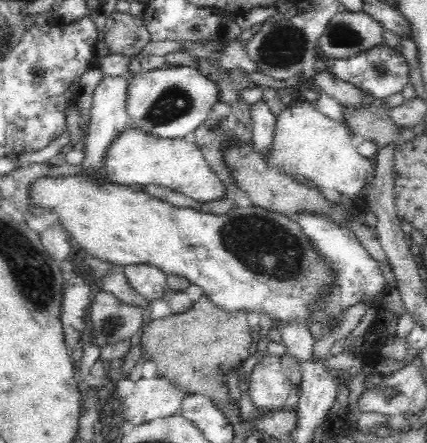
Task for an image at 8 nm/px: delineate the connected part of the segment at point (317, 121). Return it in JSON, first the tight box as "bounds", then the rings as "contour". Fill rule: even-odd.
{"bounds":[270,101,373,198],"contour":[[[303,101],[297,106],[286,107],[276,116],[270,146],[272,164],[285,174],[302,175],[332,196],[345,194],[349,198],[359,198],[373,159],[360,155],[351,137],[347,126],[324,115],[314,104]]]}

